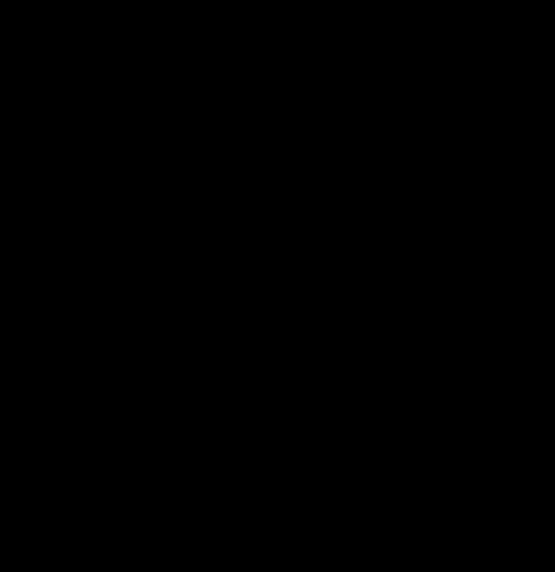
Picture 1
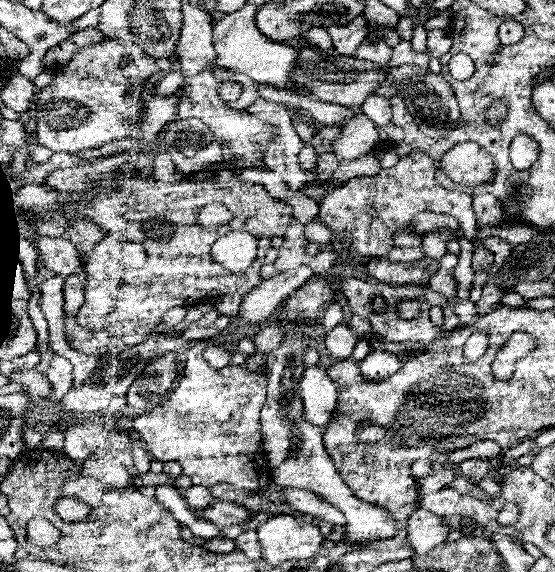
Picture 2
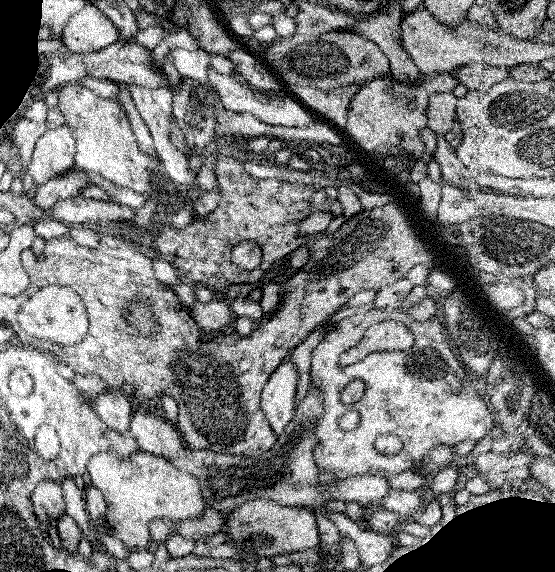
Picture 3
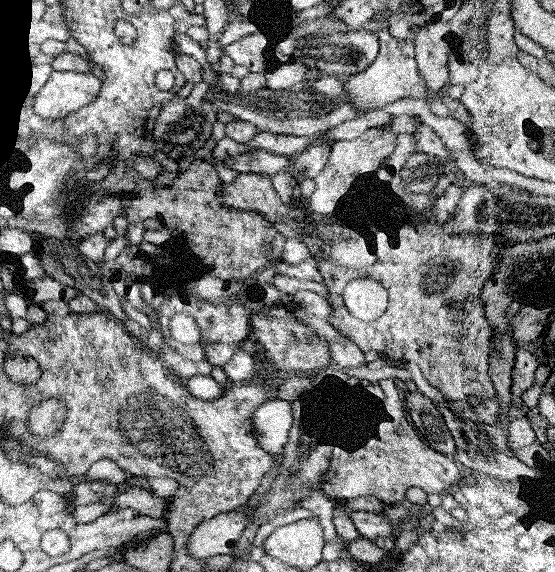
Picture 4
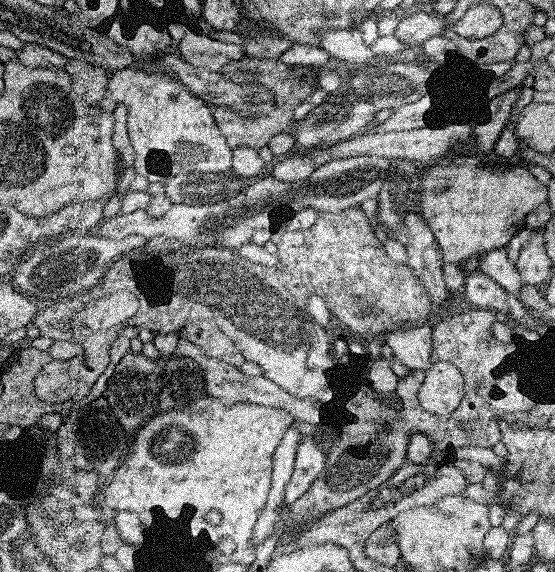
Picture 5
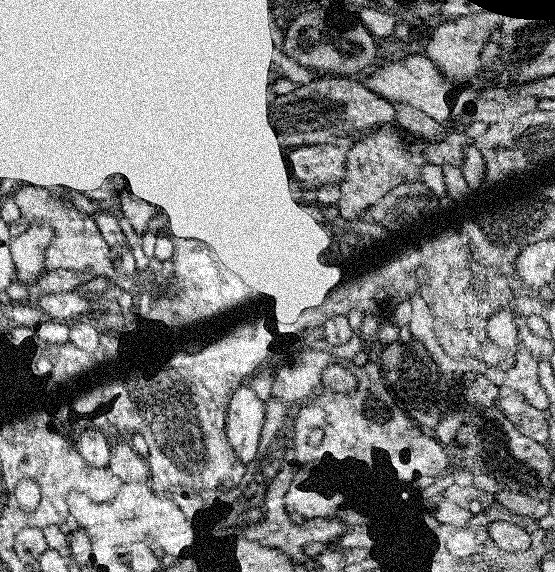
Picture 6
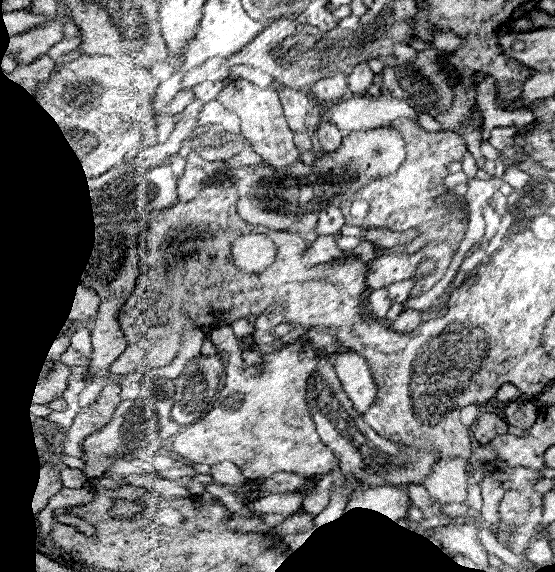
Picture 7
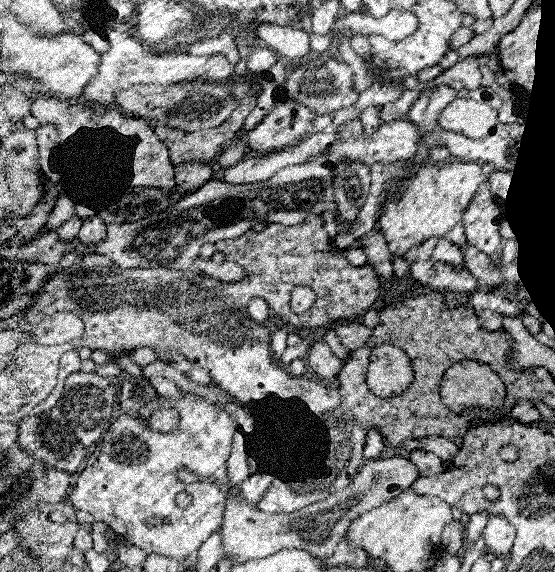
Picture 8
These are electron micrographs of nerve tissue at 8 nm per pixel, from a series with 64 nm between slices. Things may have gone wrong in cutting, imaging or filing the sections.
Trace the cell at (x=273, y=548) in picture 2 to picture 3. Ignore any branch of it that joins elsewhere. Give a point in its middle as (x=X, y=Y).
(x=259, y=528)

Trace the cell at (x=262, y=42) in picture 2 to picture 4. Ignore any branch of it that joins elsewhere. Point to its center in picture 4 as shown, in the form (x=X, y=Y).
(x=392, y=74)

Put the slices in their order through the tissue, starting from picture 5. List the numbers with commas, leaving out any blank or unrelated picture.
5, 8, 3, 6, 7, 4, 2

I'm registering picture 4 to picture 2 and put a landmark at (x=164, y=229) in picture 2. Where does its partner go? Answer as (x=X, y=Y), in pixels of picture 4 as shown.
(x=436, y=279)

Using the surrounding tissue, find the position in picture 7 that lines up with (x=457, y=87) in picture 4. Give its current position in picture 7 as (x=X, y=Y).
(x=159, y=68)

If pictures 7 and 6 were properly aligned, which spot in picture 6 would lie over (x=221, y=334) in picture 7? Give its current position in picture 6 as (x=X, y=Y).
(x=386, y=328)

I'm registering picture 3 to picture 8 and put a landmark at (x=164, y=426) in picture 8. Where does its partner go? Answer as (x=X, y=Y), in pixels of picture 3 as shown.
(x=379, y=344)

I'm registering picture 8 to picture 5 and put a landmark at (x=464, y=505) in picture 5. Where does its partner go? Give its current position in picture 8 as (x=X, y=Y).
(x=425, y=498)

